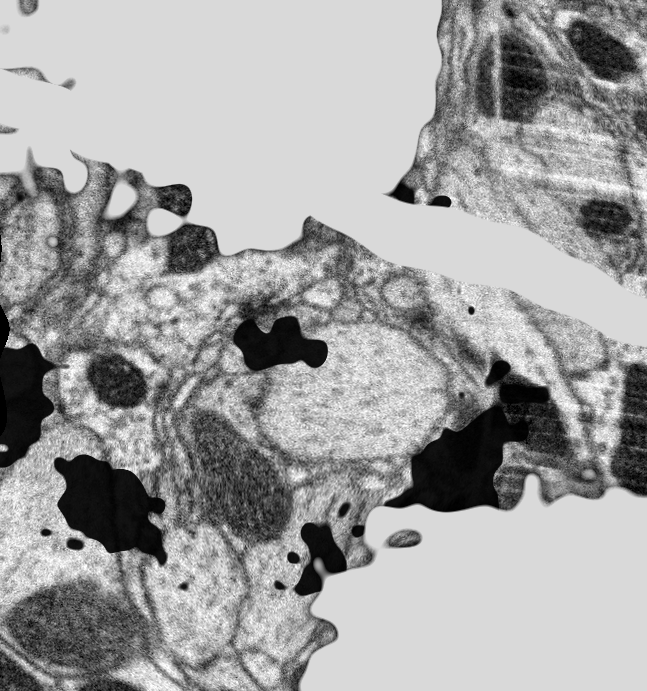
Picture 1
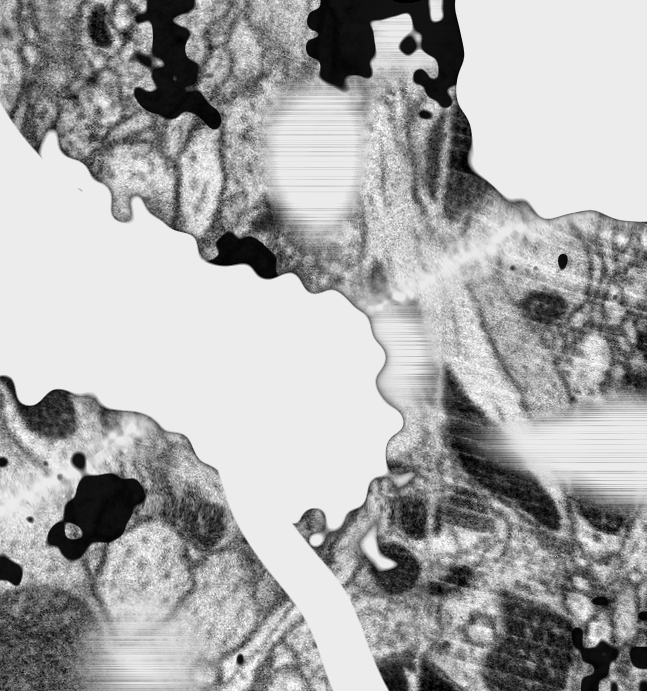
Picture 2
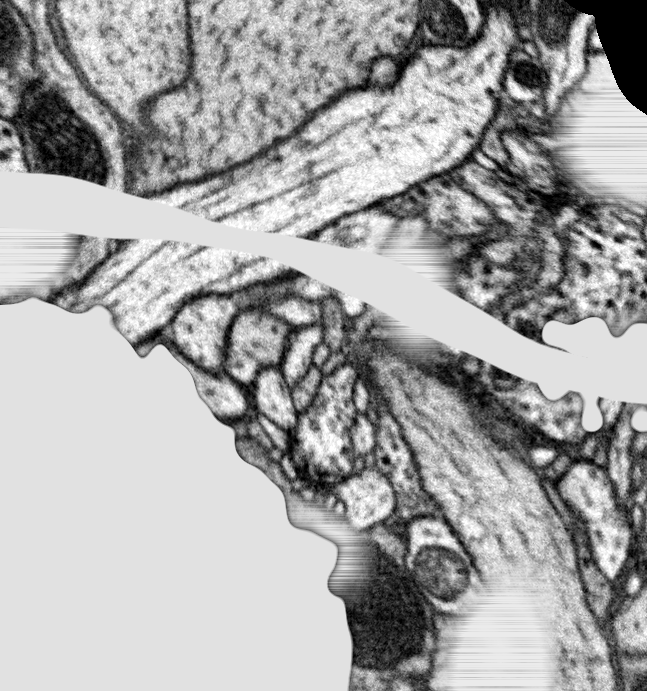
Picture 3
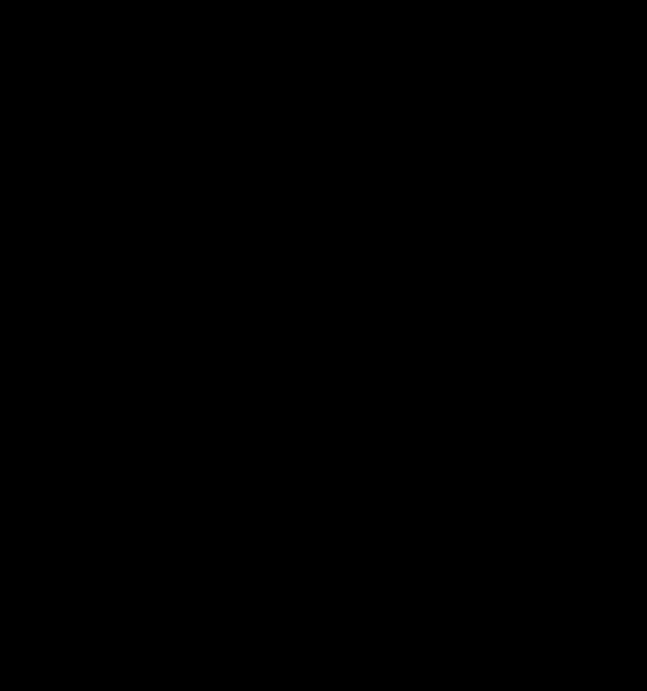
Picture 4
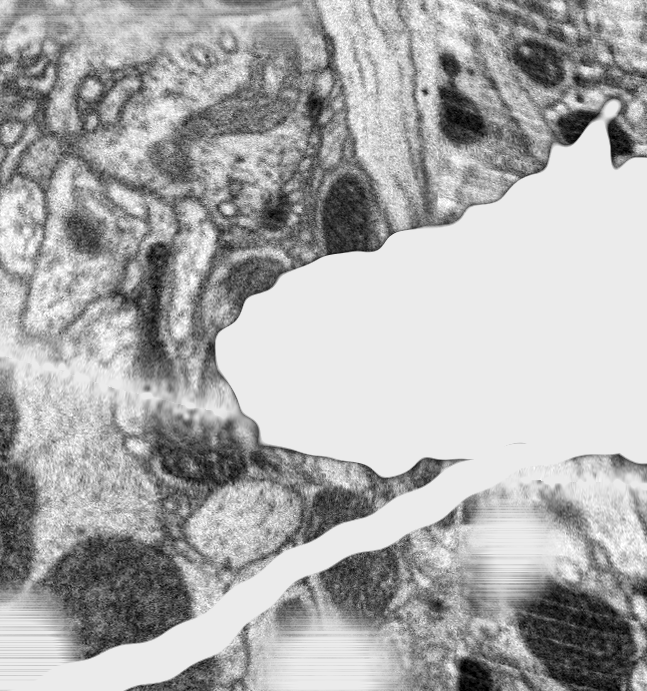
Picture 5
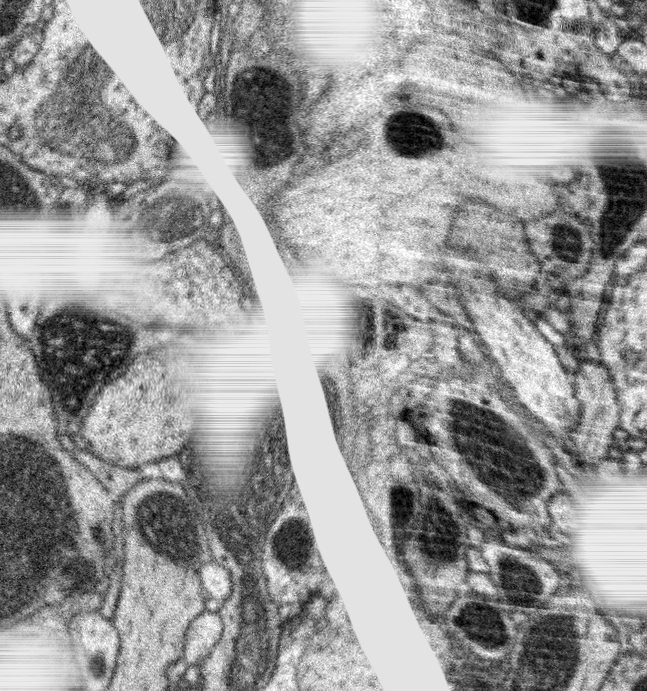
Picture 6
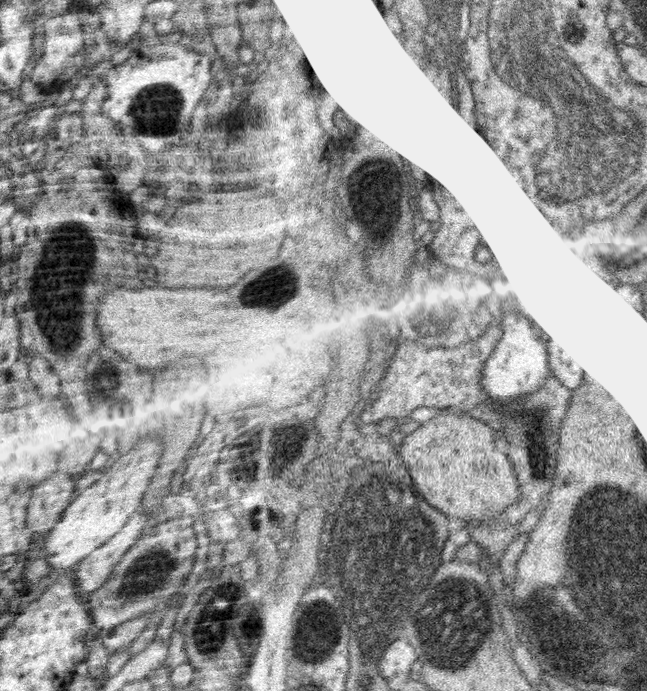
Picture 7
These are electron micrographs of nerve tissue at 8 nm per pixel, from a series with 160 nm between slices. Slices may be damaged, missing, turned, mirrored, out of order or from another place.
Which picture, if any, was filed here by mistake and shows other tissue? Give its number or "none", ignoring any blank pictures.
3

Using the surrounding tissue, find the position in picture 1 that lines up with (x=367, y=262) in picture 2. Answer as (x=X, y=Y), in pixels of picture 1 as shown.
(x=432, y=188)

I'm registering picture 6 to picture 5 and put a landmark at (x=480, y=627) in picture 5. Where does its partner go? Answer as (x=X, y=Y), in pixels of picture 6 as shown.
(x=403, y=450)

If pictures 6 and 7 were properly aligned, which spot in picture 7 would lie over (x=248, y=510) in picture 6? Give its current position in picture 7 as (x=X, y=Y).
(x=368, y=586)

